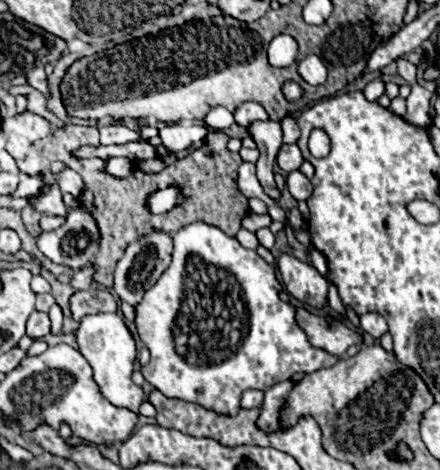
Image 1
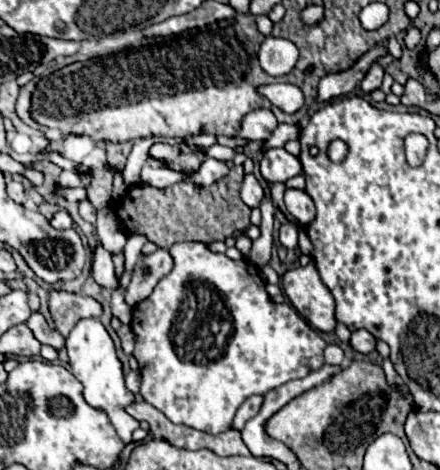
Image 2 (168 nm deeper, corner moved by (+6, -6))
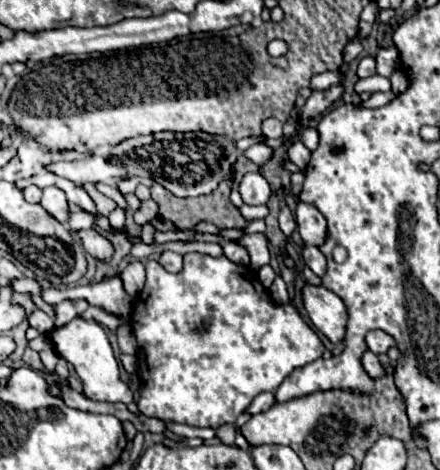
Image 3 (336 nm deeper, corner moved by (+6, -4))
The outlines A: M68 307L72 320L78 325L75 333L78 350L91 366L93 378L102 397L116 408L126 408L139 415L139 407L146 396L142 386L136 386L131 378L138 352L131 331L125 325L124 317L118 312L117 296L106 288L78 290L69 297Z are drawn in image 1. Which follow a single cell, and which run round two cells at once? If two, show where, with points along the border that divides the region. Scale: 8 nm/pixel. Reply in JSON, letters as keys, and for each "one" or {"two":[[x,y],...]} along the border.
{"A":{"two":[[117,312],[88,314],[77,323]]}}

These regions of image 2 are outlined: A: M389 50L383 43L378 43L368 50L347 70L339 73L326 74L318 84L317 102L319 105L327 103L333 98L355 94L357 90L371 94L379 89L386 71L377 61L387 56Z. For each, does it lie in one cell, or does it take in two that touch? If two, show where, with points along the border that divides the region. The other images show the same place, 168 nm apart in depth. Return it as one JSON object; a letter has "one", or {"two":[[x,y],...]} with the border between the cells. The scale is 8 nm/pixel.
{"A":{"two":[[376,63],[366,71],[358,85],[358,89]]}}

